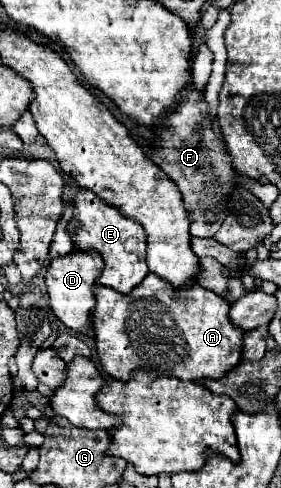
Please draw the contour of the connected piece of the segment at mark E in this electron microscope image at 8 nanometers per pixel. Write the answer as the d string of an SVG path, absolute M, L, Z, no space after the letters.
M87 189L77 193L73 201L75 201L75 213L67 231L71 233L73 241L77 241L77 245L81 245L83 249L95 249L103 257L105 267L103 267L101 277L97 279L97 285L129 295L149 273L147 263L145 263L145 253L147 253L145 229L137 221L123 217L111 205L103 205L103 201Z

